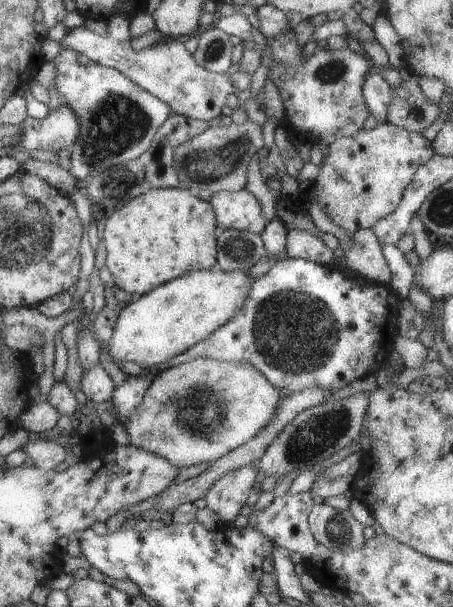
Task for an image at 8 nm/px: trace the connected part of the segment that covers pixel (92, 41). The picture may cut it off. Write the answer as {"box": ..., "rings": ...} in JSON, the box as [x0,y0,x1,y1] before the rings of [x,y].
{"box":[42,16,237,121],"rings":[[[110,16],[107,20],[109,27],[108,36],[99,36],[87,29],[84,24],[72,29],[66,38],[59,42],[43,38],[42,55],[44,61],[56,58],[61,49],[70,48],[76,52],[86,55],[92,62],[118,70],[132,82],[138,84],[144,90],[148,90],[152,96],[166,102],[172,113],[188,116],[188,118],[200,121],[211,121],[219,116],[222,108],[231,94],[237,94],[236,89],[230,80],[230,74],[212,73],[198,65],[193,55],[186,50],[184,41],[172,40],[172,42],[160,42],[155,46],[144,48],[140,52],[132,49],[128,37],[130,34],[129,16]]]}

